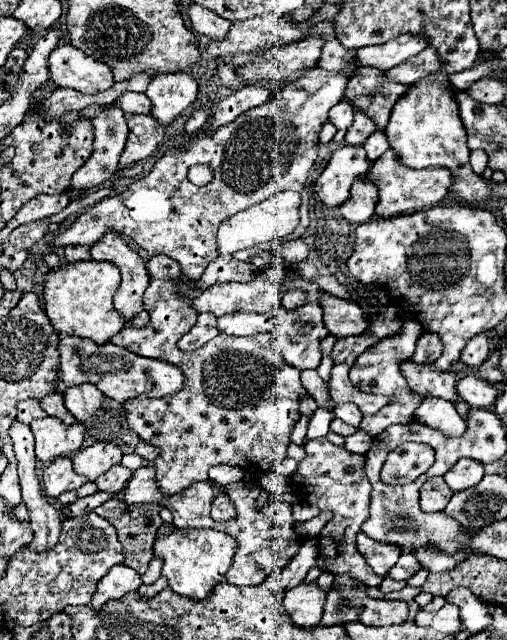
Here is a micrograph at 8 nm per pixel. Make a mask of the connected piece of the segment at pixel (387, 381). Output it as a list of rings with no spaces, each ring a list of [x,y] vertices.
[[[400,318],[402,328],[398,334],[382,338],[378,344],[370,346],[362,356],[358,356],[354,366],[349,372],[349,378],[352,384],[356,384],[362,392],[372,392],[378,396],[388,396],[392,398],[390,404],[386,404],[386,410],[378,410],[376,414],[364,416],[360,423],[360,430],[376,438],[382,430],[386,430],[392,424],[410,424],[414,420],[416,408],[422,404],[422,398],[416,392],[410,392],[410,386],[406,384],[406,378],[402,376],[400,364],[414,354],[418,336],[422,336],[422,326],[418,320],[412,318]]]

